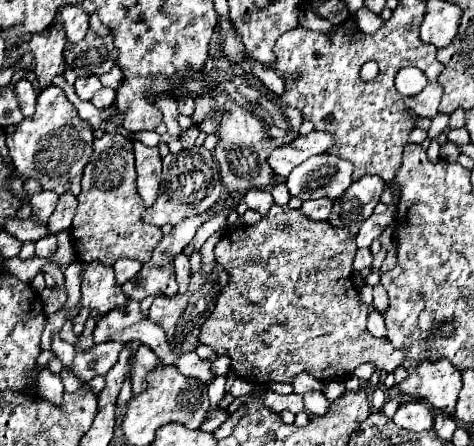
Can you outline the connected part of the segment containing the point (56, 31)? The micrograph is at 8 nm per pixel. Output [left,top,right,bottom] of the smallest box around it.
[30,17,66,89]

